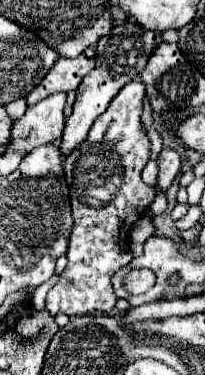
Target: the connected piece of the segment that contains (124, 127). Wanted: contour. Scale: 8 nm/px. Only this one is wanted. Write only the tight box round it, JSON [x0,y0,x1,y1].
[45,79,155,315]

